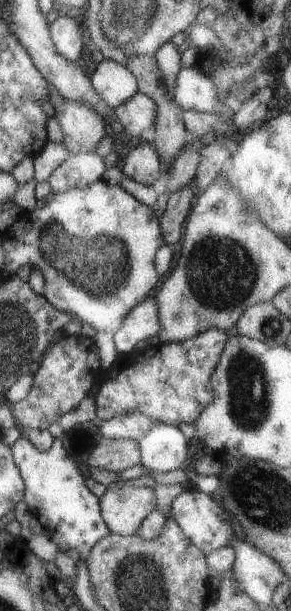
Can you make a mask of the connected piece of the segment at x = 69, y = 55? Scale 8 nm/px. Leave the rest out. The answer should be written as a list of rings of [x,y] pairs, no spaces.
[[[59,16],[49,23],[50,39],[55,52],[71,62],[82,59],[84,40],[81,24],[73,17]]]

